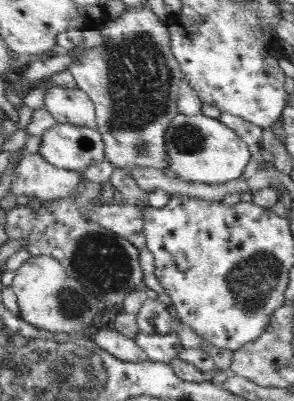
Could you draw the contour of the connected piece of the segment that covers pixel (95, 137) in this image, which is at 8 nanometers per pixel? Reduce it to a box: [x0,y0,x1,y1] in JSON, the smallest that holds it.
[38,123,105,174]

